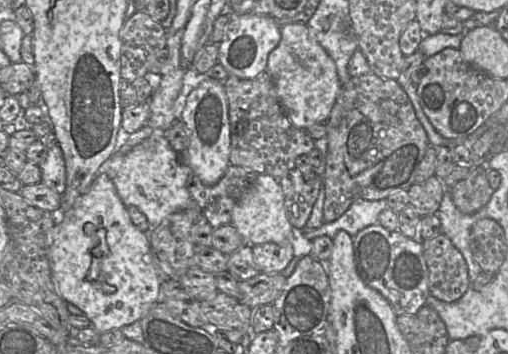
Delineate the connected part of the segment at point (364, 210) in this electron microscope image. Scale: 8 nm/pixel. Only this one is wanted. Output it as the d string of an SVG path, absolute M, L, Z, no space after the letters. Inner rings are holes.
M357 200L346 212L335 221L323 223L317 229L303 229L303 235L308 240L328 236L334 239L338 231L344 230L354 237L362 229L378 223L380 213L388 208L386 200Z

